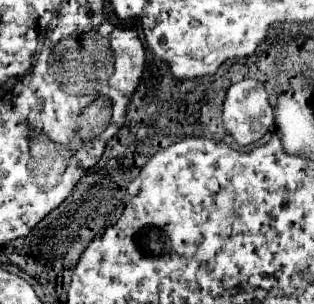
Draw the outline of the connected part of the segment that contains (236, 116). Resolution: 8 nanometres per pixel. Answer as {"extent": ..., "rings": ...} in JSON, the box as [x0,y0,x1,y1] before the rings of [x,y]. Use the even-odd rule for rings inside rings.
{"extent":[224,79,274,145],"rings":[[[242,79],[234,83],[224,101],[224,125],[238,145],[258,141],[274,123],[274,109],[270,107],[264,85],[256,79]]]}

